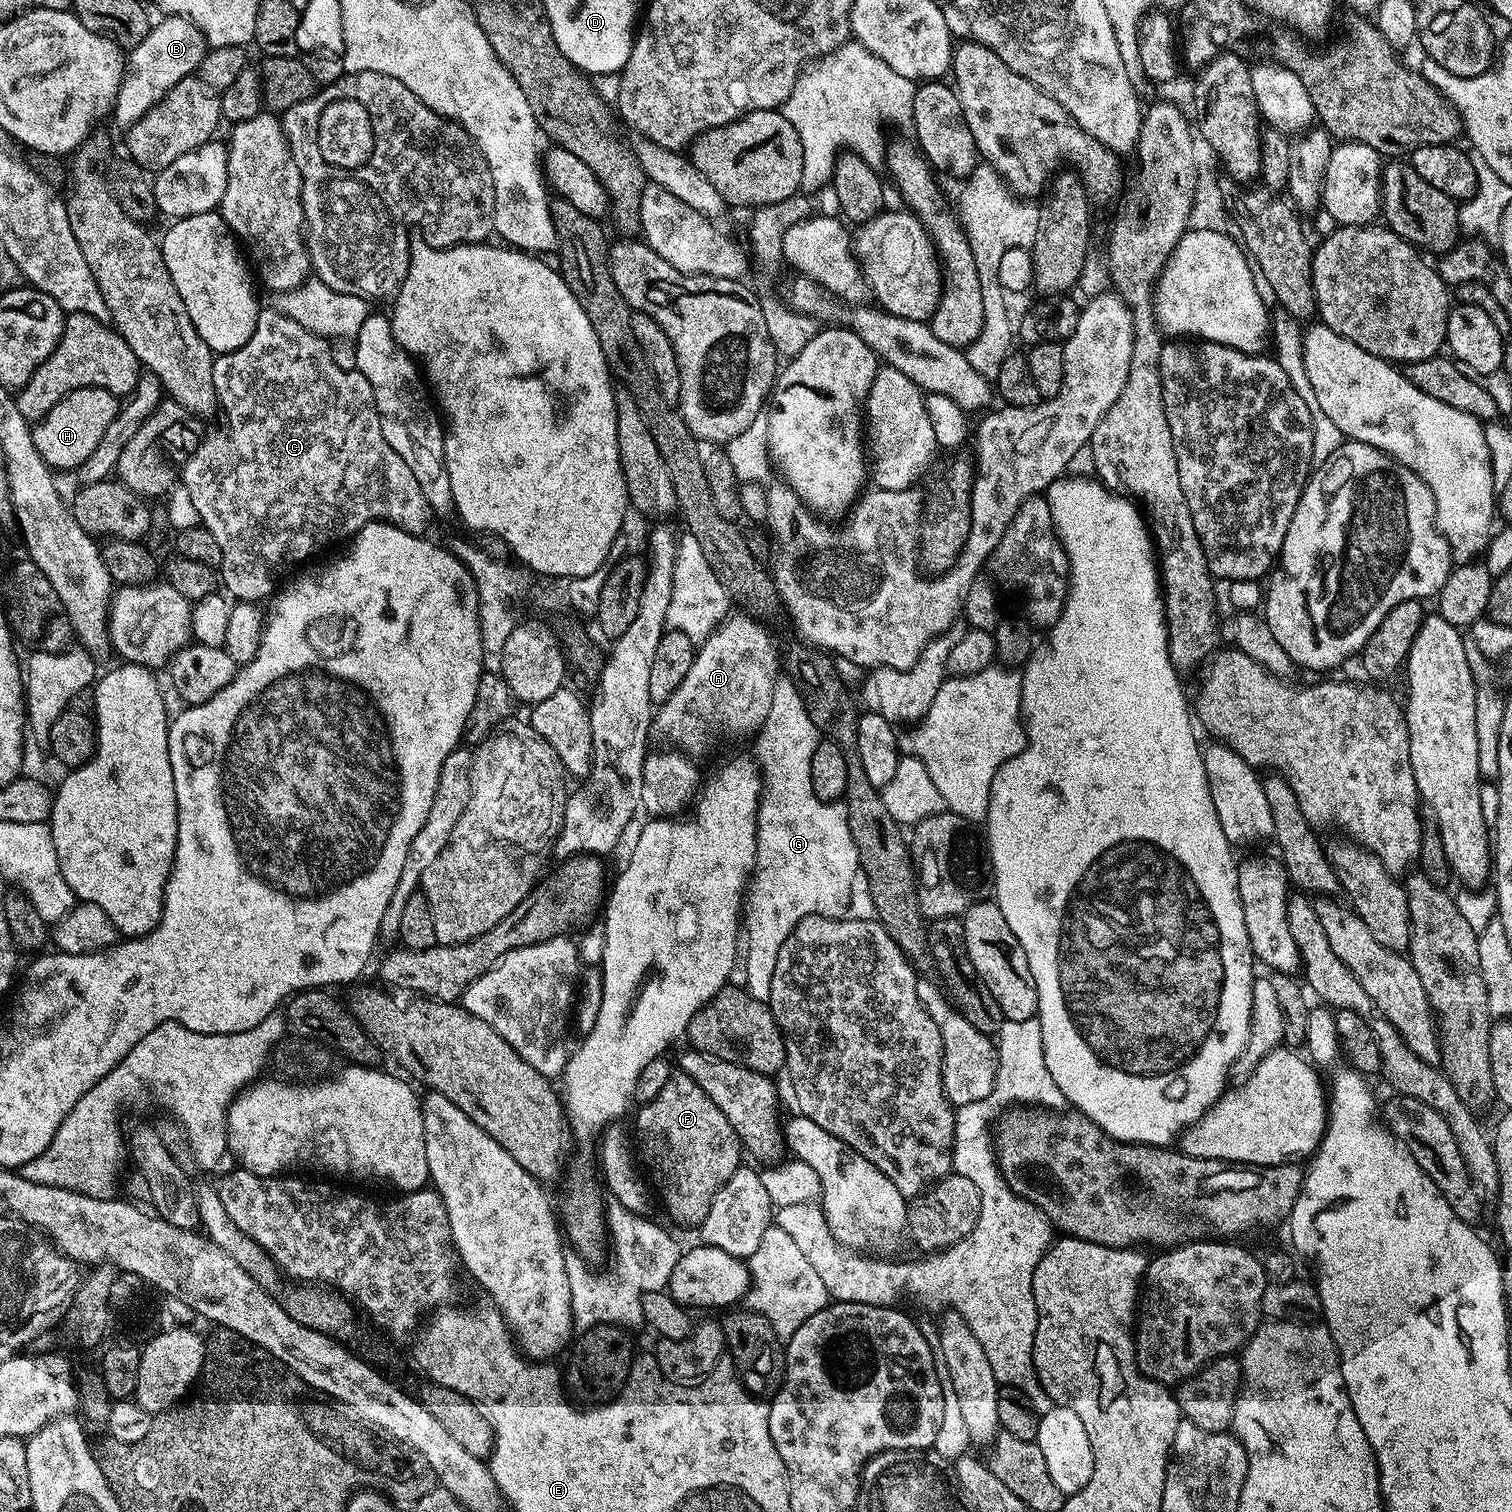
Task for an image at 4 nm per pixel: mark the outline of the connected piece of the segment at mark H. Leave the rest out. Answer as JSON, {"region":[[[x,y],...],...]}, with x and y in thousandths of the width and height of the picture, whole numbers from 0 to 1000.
{"region":[[[50,257],[34,270],[34,273],[21,284],[25,300],[34,311],[50,311],[63,296],[81,271],[76,260],[69,257]]]}

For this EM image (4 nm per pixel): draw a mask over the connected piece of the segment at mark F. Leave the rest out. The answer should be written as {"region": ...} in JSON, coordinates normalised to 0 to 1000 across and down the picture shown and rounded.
{"region":[[[452,708],[443,712],[434,726],[424,729],[421,733],[421,754],[423,756],[423,765],[429,772],[428,780],[432,786],[434,785],[442,806],[452,812],[460,813],[466,809],[467,803],[470,803],[472,790],[475,790],[475,787],[478,787],[487,773],[490,772],[491,757],[485,745],[483,745],[480,737],[475,734],[468,722]]]}

